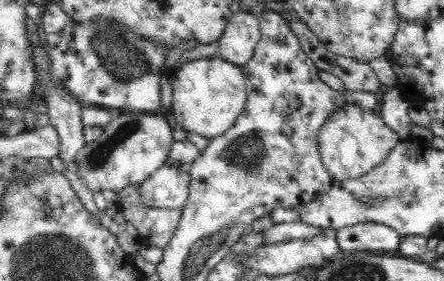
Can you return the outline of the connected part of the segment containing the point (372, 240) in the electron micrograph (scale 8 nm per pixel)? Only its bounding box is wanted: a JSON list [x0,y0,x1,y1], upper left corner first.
[336,223,400,253]

